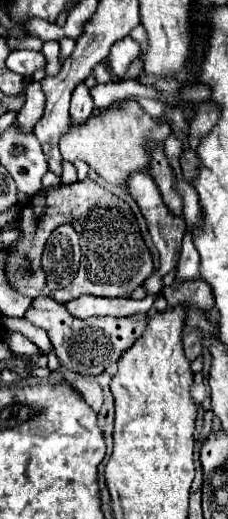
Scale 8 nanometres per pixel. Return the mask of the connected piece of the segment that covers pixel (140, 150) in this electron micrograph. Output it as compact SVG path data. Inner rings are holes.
M131 98L121 102L119 112L107 112L103 118L91 118L89 122L85 122L85 126L79 126L77 130L69 128L69 134L61 138L61 154L69 162L87 162L89 168L93 168L109 184L125 188L125 182L133 172L145 172L149 168L151 140L163 144L169 134L171 130L167 126L159 130L153 118L143 112L143 108Z

